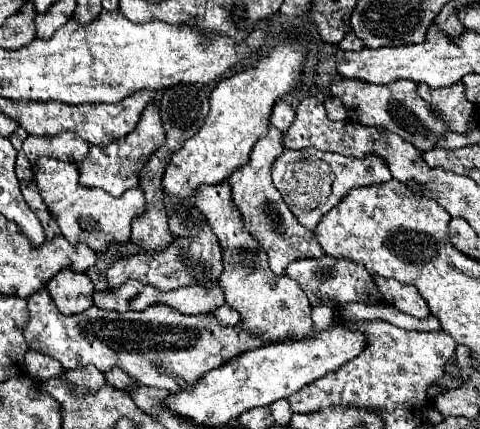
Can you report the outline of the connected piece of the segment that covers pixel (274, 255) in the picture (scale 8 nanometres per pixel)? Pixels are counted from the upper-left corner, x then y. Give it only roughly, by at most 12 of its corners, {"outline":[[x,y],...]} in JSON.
{"outline":[[271,125],[229,177],[269,267],[325,255],[271,181],[285,151]]}

